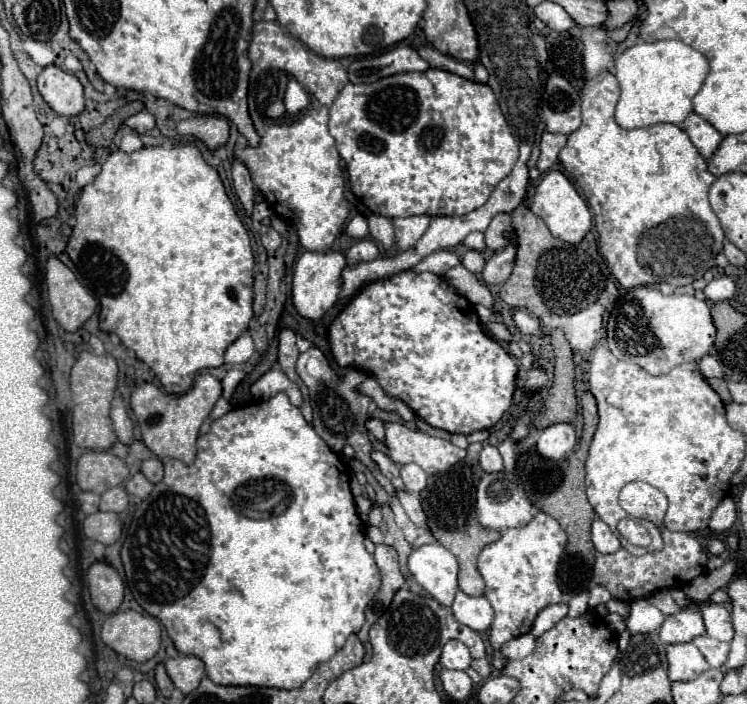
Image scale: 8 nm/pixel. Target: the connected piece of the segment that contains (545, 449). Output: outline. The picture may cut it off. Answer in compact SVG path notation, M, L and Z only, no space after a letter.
M556 423L542 431L542 435L536 443L536 451L544 459L558 461L558 459L566 457L566 453L570 453L574 445L576 445L574 427L570 423Z

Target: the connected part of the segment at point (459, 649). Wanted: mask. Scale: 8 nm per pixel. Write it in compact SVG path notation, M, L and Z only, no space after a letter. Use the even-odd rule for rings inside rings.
M448 641L442 649L440 663L444 669L462 669L466 671L470 667L470 651L462 641Z

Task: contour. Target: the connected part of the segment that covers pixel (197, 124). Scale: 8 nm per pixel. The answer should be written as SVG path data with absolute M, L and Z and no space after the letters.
M196 115L176 125L180 135L192 135L206 143L208 149L216 149L228 141L228 121L220 115Z

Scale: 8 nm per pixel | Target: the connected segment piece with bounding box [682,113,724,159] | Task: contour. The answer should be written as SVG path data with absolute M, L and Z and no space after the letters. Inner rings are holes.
M696 113L688 115L688 119L682 123L682 129L688 133L690 141L704 159L710 159L724 139L708 121L698 117Z

